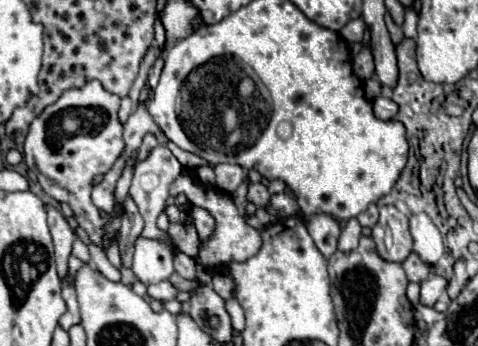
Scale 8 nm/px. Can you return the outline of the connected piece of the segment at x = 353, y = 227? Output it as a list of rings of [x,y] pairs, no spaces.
[[[350,218],[342,228],[342,236],[338,240],[338,250],[342,250],[342,252],[356,250],[356,244],[360,240],[360,230],[362,230],[362,226],[358,224],[358,220]]]

